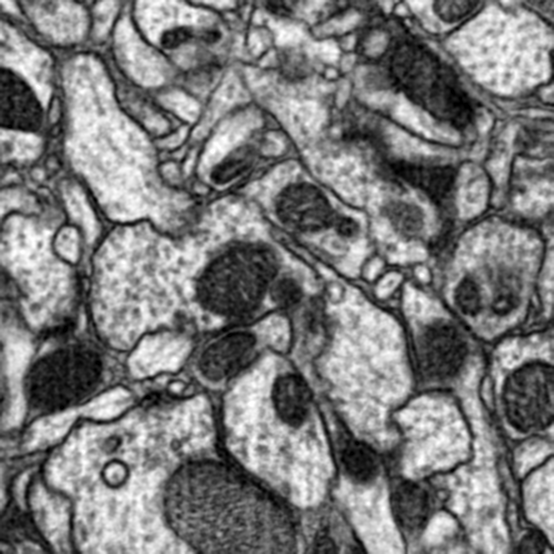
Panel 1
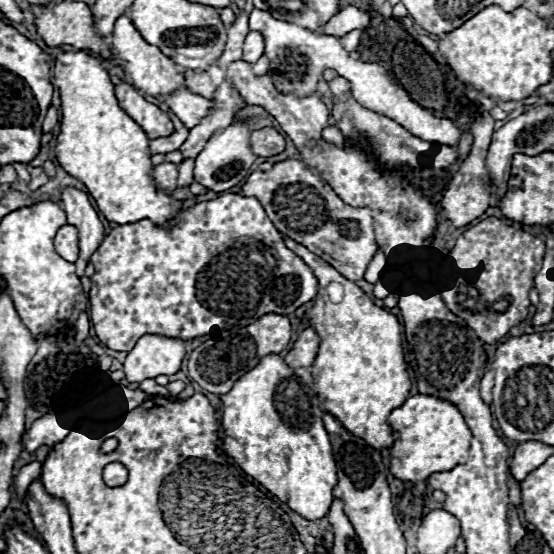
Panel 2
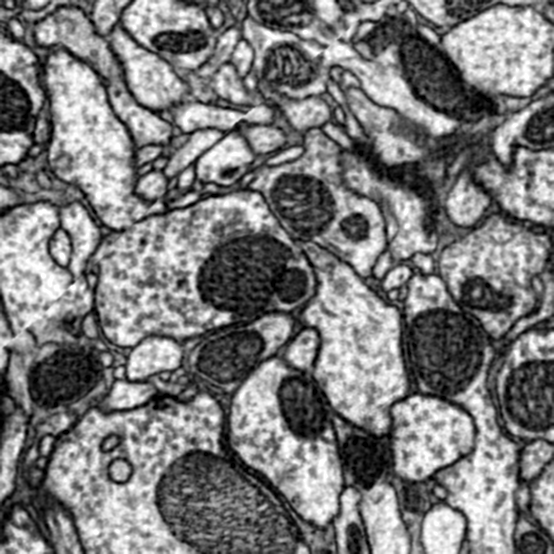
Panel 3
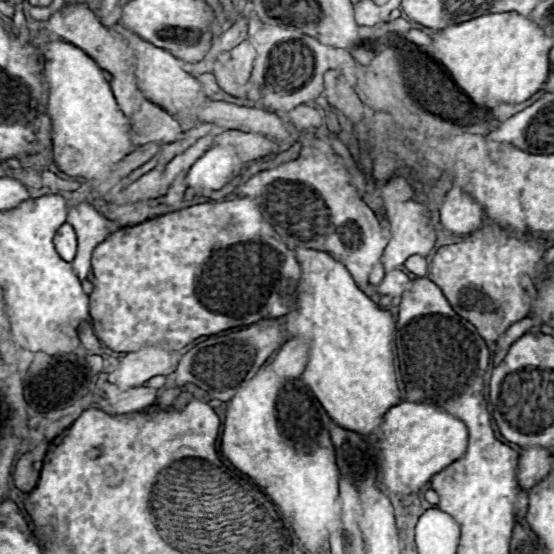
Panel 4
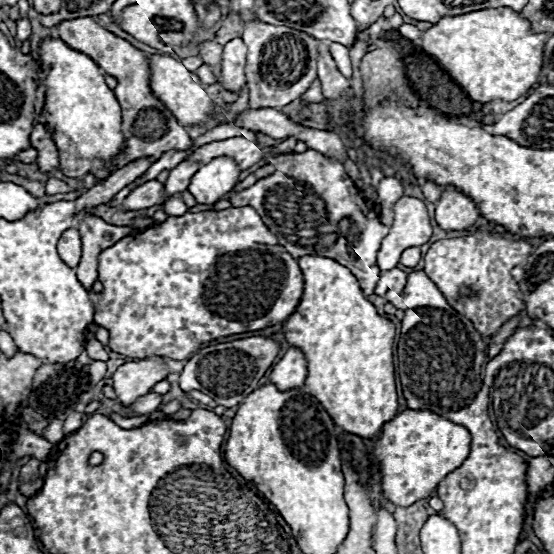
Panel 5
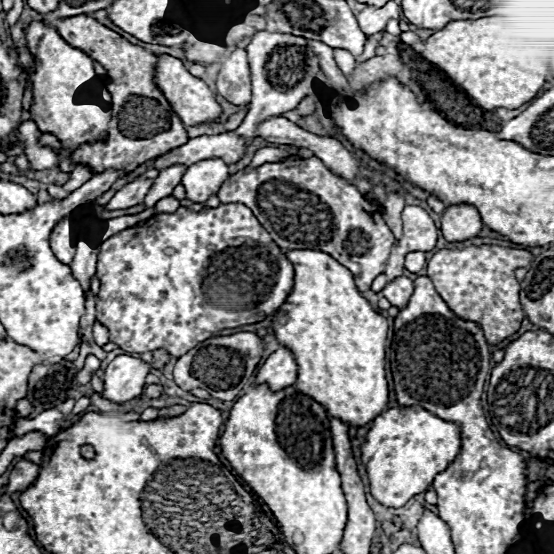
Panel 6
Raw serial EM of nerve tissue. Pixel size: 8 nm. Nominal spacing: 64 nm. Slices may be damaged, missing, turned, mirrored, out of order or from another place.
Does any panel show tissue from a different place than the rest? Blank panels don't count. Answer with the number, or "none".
none

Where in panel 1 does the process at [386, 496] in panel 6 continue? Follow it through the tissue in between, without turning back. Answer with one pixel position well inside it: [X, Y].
[437, 437]

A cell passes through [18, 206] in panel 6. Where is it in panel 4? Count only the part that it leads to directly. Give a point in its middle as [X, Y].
[2, 194]

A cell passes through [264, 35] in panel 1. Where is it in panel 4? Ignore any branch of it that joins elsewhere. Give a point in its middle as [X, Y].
[243, 56]

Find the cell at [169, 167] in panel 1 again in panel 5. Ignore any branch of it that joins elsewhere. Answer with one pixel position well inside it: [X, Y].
[151, 193]

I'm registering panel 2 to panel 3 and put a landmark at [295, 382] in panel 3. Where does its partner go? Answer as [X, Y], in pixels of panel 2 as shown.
[290, 387]

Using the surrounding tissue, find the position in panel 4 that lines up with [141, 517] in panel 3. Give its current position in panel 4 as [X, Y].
[136, 522]

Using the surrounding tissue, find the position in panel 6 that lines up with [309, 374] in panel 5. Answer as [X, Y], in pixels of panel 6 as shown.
[304, 368]

